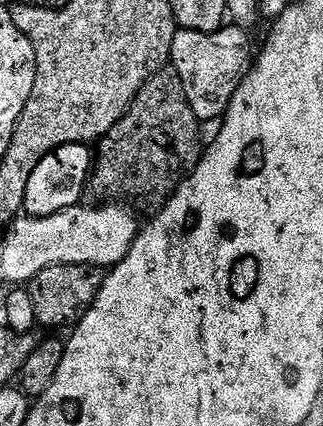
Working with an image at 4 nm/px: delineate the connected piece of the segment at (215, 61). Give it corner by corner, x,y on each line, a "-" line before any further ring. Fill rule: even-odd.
224,26
215,33
199,33
182,28
175,34
175,42
169,55
174,72
183,78
183,86
187,90
187,102
191,102
191,110
195,110
197,119
204,121
211,118
222,118
229,109
235,90
243,82
255,60
255,48
249,45
250,33
240,26

